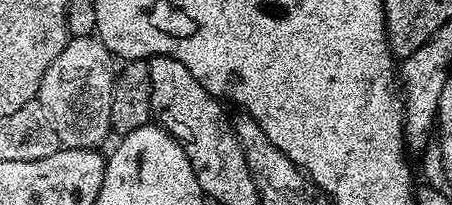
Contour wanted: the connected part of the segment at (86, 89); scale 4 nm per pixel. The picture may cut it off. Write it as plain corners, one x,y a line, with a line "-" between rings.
70,37
69,43
55,56
51,68
43,76
40,102
50,120
53,122
55,132
58,133
60,145
66,150
92,150
100,147
100,142
108,134
111,134
113,125
111,124
111,96
113,95
113,80
115,77
114,55
110,54
100,37
74,38

